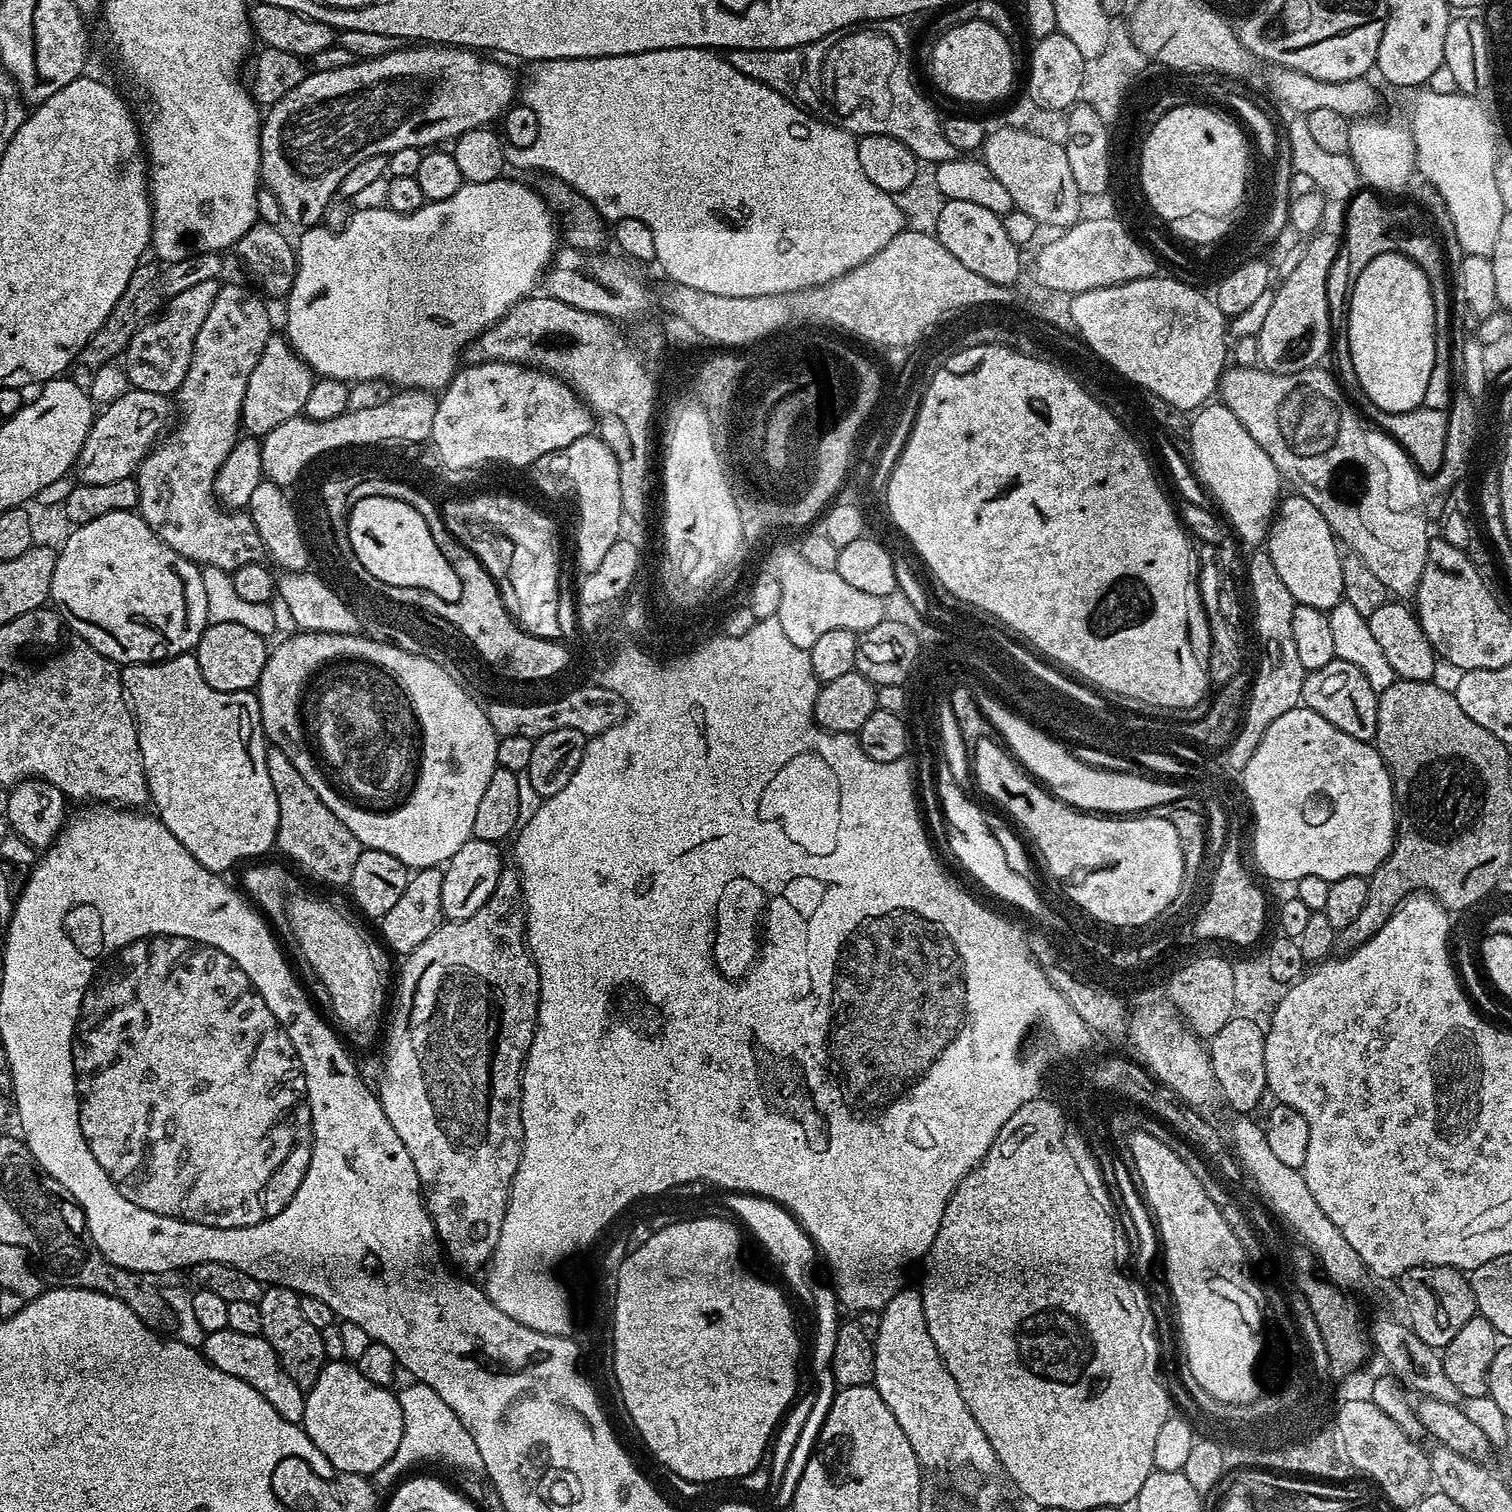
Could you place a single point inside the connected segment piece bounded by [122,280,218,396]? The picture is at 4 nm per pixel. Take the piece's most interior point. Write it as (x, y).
(157, 359)

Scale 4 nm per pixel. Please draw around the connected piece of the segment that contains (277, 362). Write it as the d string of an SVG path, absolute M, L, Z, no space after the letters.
M283 335L269 336L262 350L262 358L258 358L258 366L254 366L254 374L246 382L246 398L242 424L248 428L253 437L263 438L270 430L282 426L290 418L301 415L306 406L306 398L310 398L310 390L314 383L314 373L292 350Z

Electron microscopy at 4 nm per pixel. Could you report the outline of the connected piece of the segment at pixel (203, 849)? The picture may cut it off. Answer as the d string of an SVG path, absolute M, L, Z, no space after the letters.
M185 654L182 656L170 656L167 660L159 661L155 664L126 664L122 668L122 679L124 681L124 691L127 699L130 701L130 707L133 716L136 717L136 733L138 734L138 746L142 754L142 766L146 774L148 783L148 798L155 815L190 850L194 859L206 870L217 874L227 873L227 868L235 866L239 860L243 862L252 862L257 858L264 858L268 851L273 851L276 843L276 831L278 830L278 798L274 794L274 786L270 783L270 770L266 770L266 754L270 747L267 740L264 739L262 722L260 721L260 707L255 691L246 692L223 692L214 690L202 678L202 670L198 670L198 662L195 655Z

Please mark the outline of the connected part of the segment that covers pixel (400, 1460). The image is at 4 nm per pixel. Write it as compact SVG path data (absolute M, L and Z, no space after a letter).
M415 1381L409 1385L402 1390L399 1389L397 1393L403 1414L402 1440L398 1442L398 1448L386 1466L373 1473L372 1481L375 1488L378 1490L388 1486L390 1488L412 1470L410 1468L416 1459L420 1462L436 1460L440 1464L481 1475L484 1471L482 1454L470 1437L470 1432L462 1425L461 1419L454 1414L454 1410L447 1406L428 1384Z

